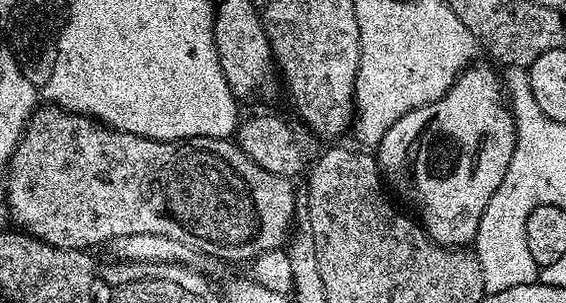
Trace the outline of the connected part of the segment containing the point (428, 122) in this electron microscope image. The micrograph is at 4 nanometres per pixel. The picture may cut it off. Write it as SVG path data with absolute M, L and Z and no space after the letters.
M470 65L438 101L422 105L394 121L374 151L387 186L416 207L414 215L424 232L443 247L467 248L475 240L486 205L498 185L502 185L516 148L516 122L512 120L512 108L502 90L501 76L499 79L490 68L476 66Z

